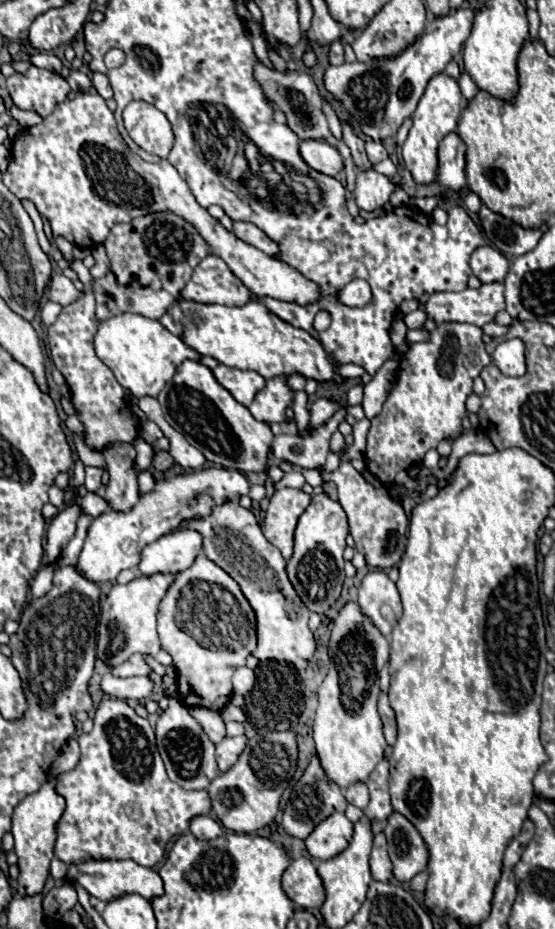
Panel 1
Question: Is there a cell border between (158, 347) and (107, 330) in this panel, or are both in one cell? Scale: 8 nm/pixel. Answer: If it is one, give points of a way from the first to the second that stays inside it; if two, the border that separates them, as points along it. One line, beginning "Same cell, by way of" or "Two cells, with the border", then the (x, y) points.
Same cell, by way of (157, 349)

